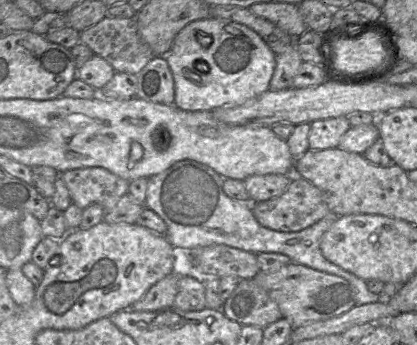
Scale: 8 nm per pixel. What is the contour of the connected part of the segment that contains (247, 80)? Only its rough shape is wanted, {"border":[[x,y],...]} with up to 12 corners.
{"border":[[211,16],[166,60],[184,111],[242,105],[270,88],[275,53]]}

